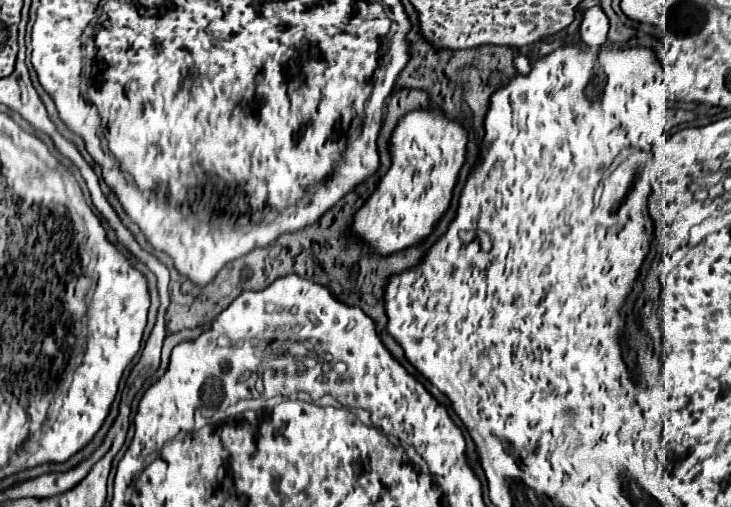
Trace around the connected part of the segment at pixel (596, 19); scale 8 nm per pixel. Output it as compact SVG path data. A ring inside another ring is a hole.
M599 5L589 7L583 15L583 23L581 23L581 39L585 45L589 47L599 47L607 41L607 31L609 31L609 19L603 13L603 9Z

